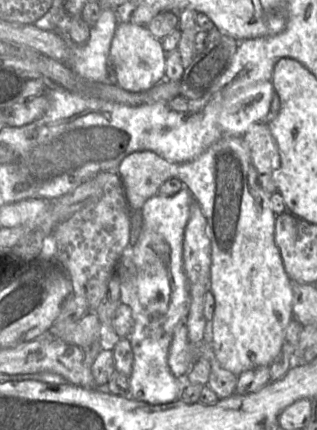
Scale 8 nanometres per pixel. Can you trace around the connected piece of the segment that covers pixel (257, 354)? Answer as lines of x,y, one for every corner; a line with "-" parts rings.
223,136
192,161
172,163
149,150
126,156
117,173
131,211
140,211
147,199
157,194
160,186
170,178
178,178
200,205
207,220
207,236
211,241
211,271
209,291
215,297
212,320
212,348
219,366
239,376
260,366
270,366
282,351
285,331
293,316
293,281
285,271
280,250
275,243
276,214
272,210
271,195
258,182
248,145
242,136

